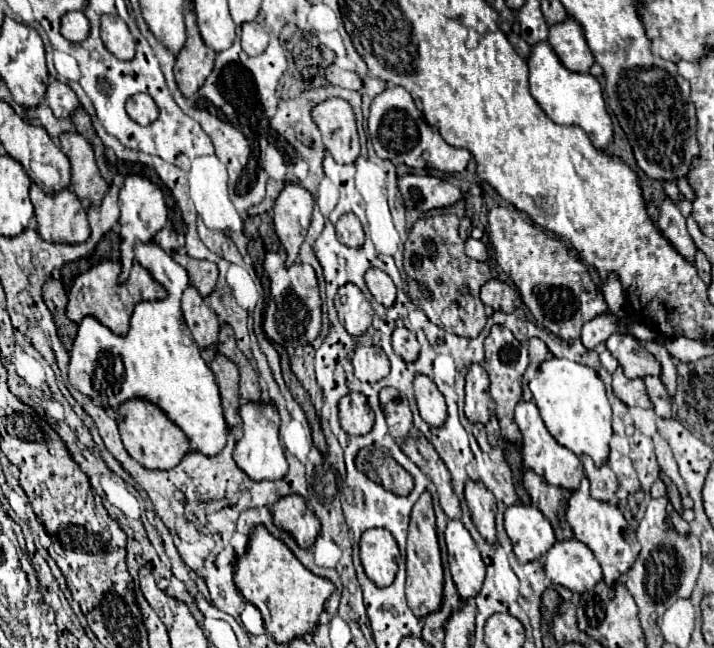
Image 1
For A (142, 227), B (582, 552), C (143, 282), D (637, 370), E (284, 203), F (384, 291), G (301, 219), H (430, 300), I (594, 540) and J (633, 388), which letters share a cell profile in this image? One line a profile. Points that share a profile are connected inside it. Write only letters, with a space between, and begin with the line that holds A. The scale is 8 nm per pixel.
A
B
C
D
E G
F
H
I
J

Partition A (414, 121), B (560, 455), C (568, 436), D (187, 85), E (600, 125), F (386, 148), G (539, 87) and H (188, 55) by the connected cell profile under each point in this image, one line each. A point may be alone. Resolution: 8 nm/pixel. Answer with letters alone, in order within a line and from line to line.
A F
B
C
D H
E G

